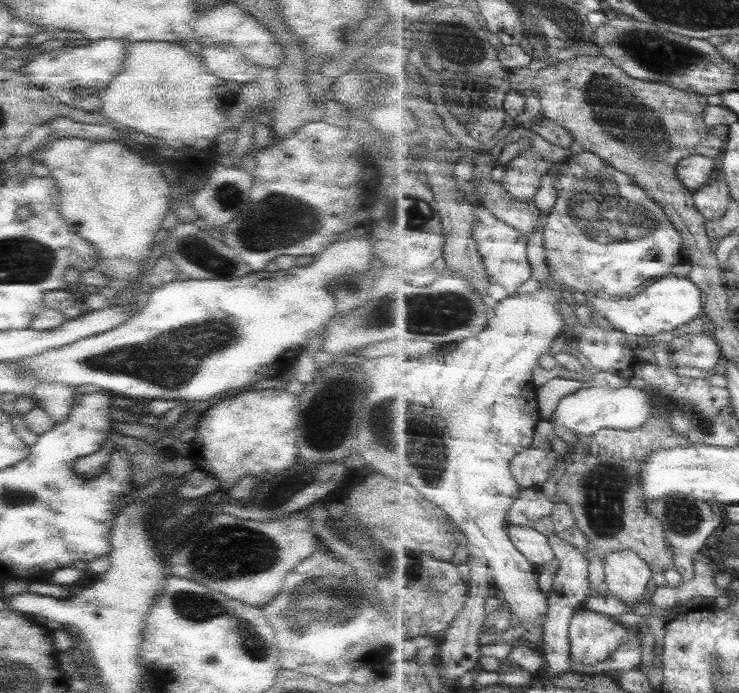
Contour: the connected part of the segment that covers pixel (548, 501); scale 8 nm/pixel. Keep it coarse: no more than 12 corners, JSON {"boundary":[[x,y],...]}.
{"boundary":[[523,489],[509,524],[535,527],[554,514],[556,502],[538,489]]}

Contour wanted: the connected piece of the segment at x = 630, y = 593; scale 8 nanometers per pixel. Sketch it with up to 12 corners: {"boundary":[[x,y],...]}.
{"boundary":[[634,549],[605,556],[608,594],[633,606],[653,591],[652,566]]}

